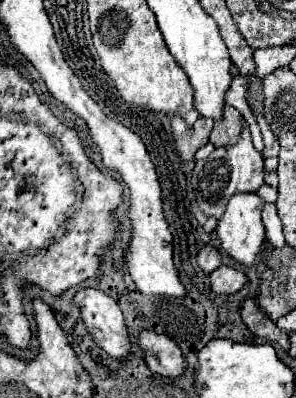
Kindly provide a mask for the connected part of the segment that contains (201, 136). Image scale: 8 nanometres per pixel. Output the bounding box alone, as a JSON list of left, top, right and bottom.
[172,116,214,162]

